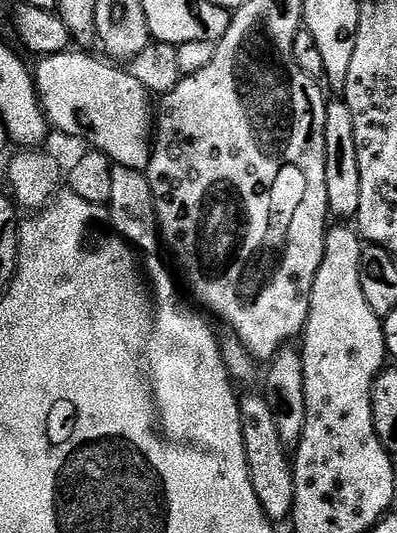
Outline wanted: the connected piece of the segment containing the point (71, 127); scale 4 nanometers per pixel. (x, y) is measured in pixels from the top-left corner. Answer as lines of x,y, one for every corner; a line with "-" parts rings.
68,51
58,53
57,55
49,55
42,58
38,62
39,66
34,66
33,76
35,78
35,90
39,96
39,105
43,108
43,114
47,117
47,124
52,130
55,129
59,133
64,133
67,137
80,137
83,141
88,141
92,150
104,153
105,156
116,165
121,167
129,167
130,169
138,169
146,171
151,162
151,146
153,144
153,97
147,92
147,88
141,83
137,83
137,79
133,79
133,75
126,68
118,69
115,65
106,65
103,61
98,61
95,57
90,57
87,51

